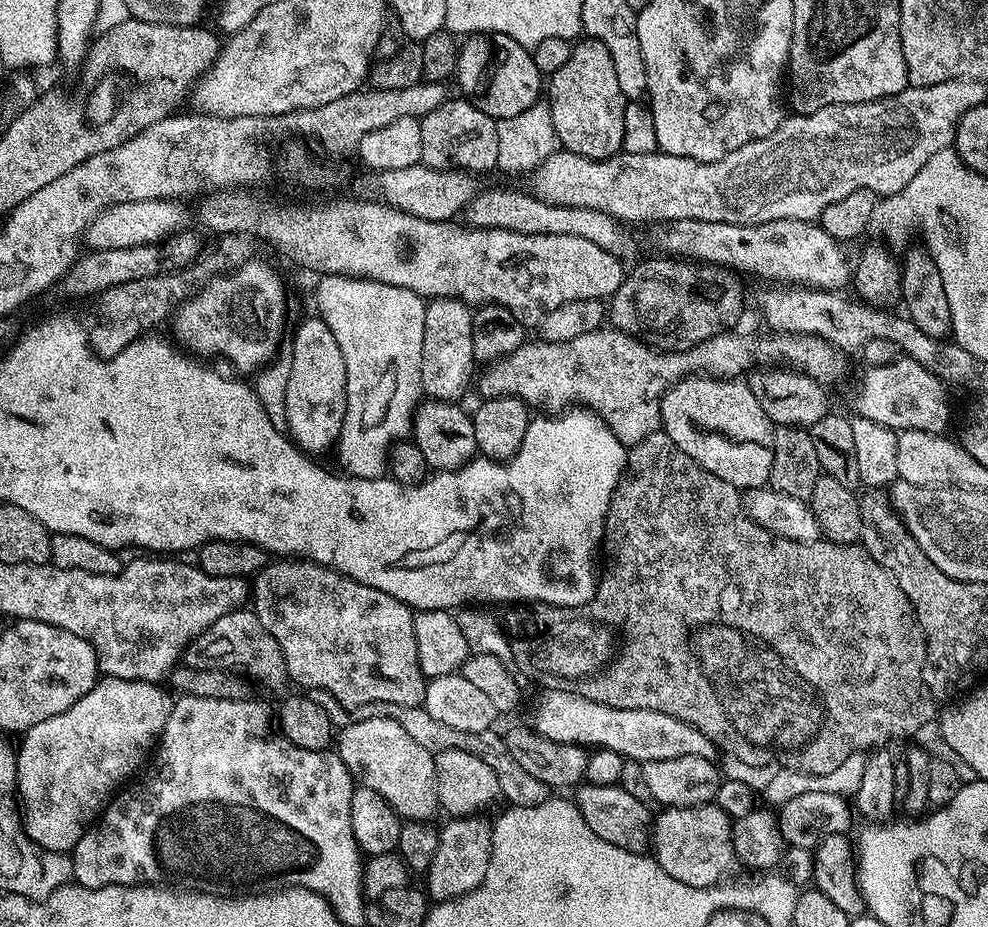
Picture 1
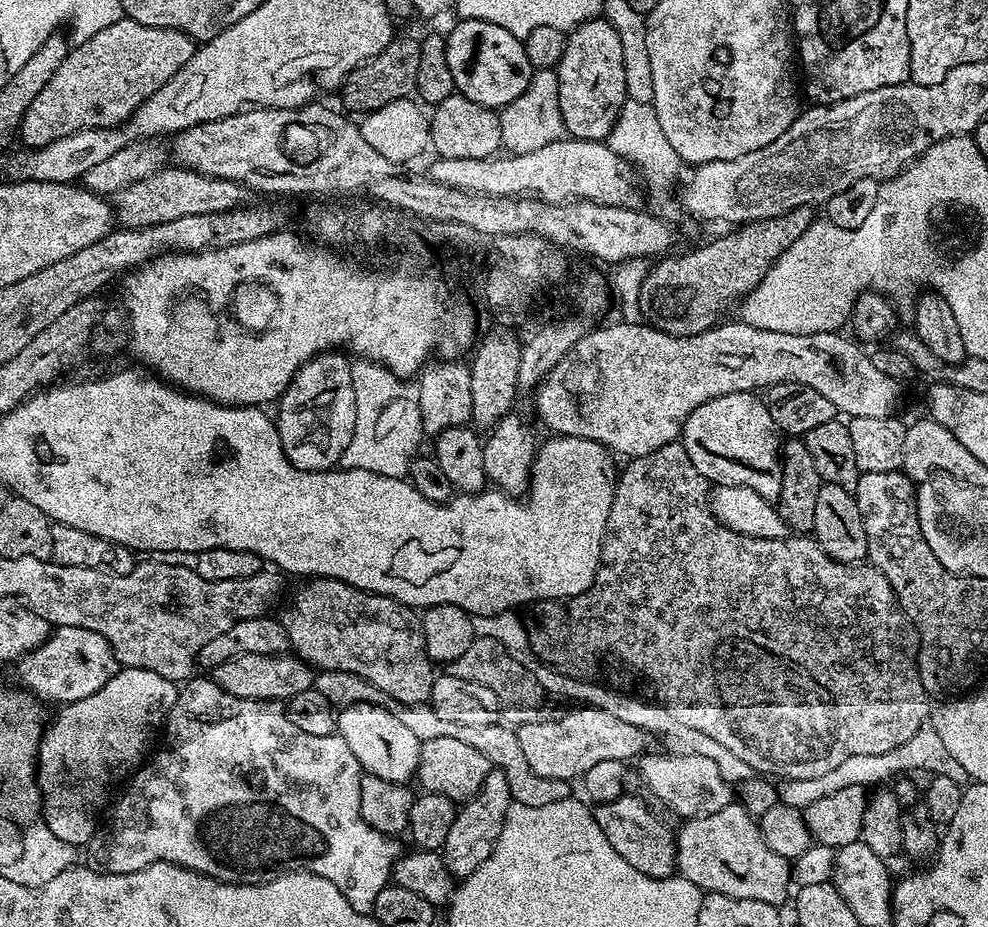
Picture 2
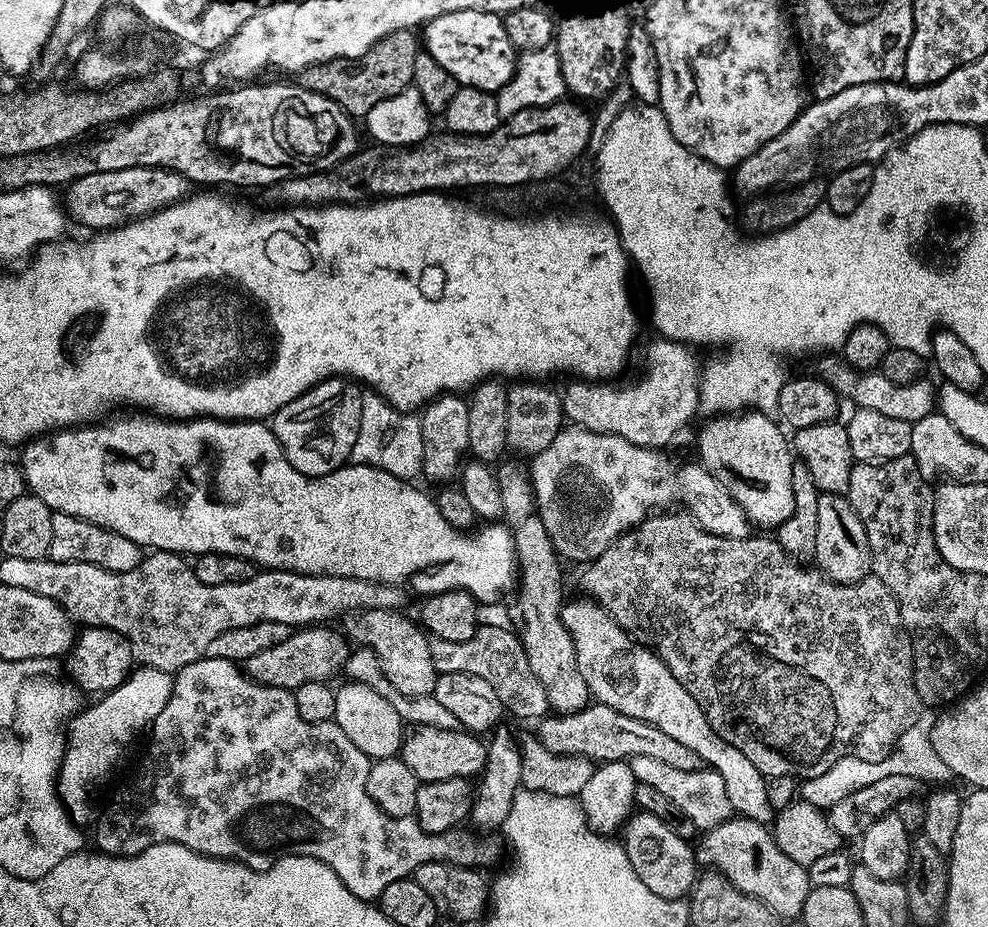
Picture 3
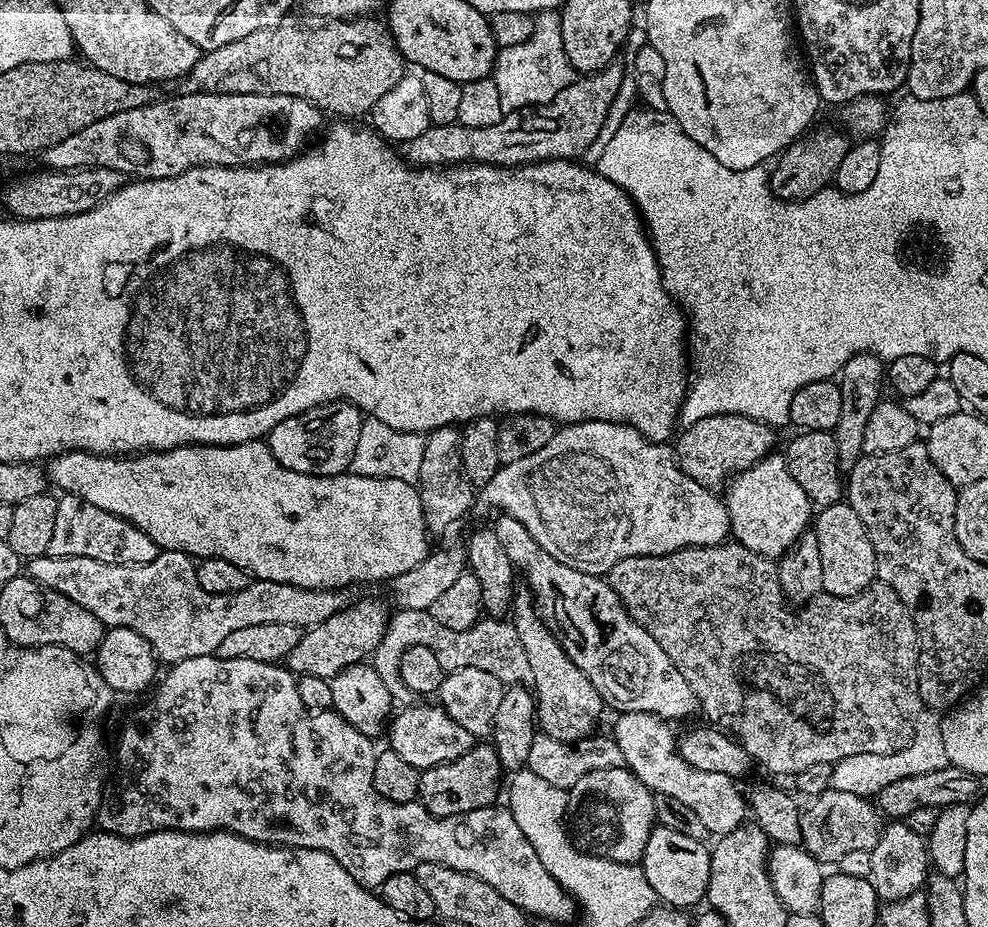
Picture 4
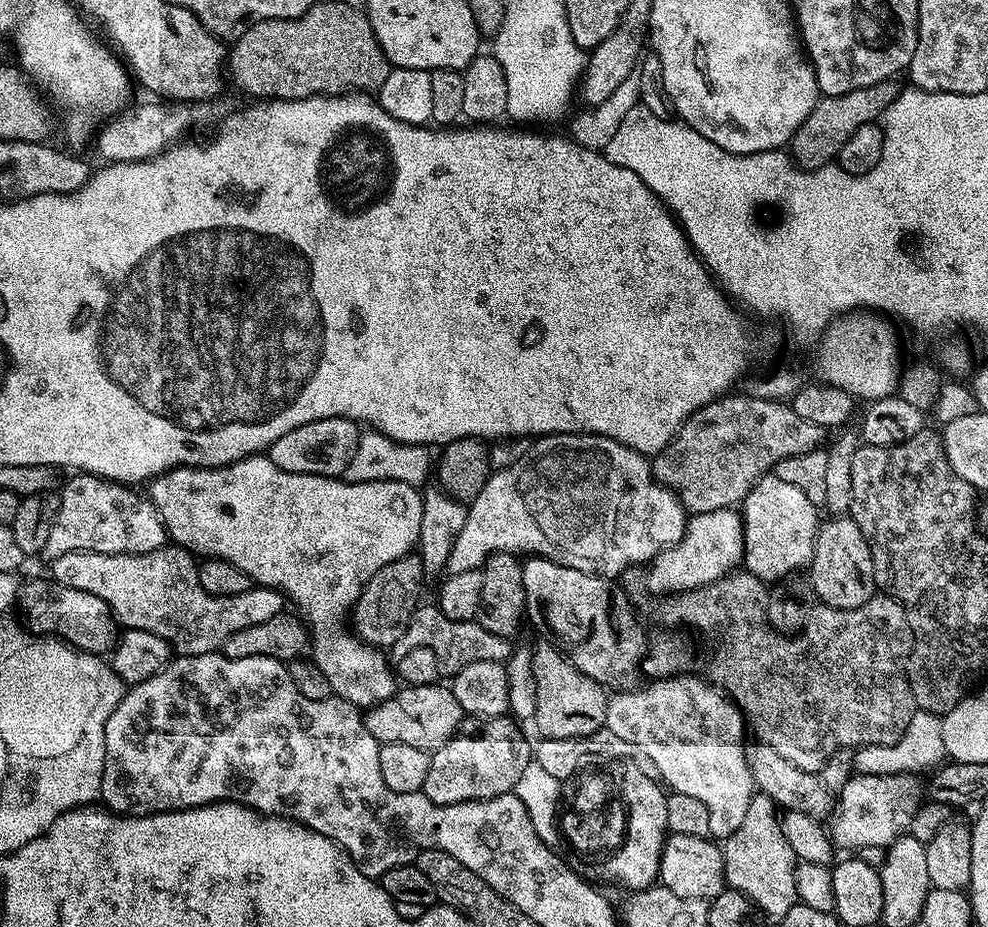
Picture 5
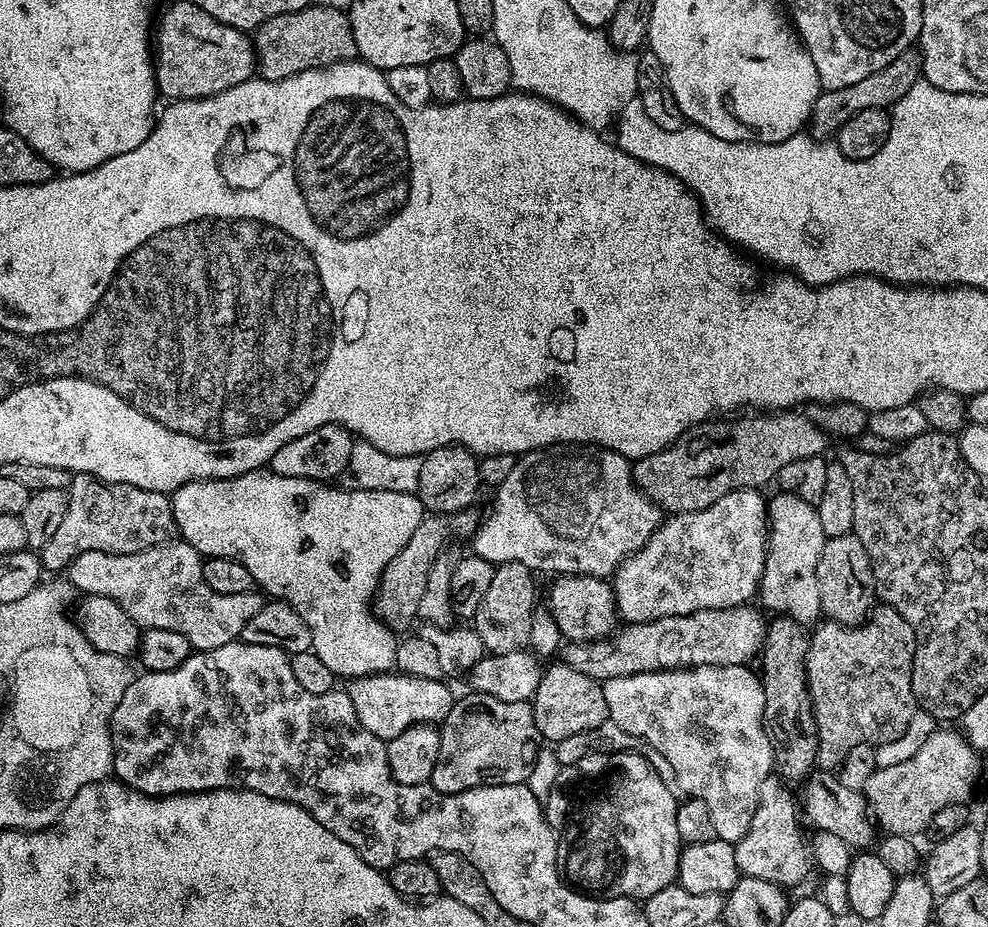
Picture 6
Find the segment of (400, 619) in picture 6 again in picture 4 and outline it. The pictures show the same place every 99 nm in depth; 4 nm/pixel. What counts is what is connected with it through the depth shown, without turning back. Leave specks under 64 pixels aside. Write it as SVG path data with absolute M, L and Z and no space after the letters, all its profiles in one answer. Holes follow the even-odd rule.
M353 599L348 608L334 614L334 618L326 618L326 622L313 624L301 635L298 646L290 650L286 659L288 671L297 677L313 676L331 681L343 668L367 661L368 655L383 642L384 635L388 632L390 608L381 600Z

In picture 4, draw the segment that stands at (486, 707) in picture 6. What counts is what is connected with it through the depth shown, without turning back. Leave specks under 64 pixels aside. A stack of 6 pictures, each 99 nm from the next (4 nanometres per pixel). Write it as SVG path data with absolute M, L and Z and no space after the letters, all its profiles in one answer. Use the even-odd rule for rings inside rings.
M480 742L462 754L462 758L454 758L454 762L439 764L426 768L420 774L420 794L418 803L435 816L457 816L470 810L491 808L497 803L496 791L501 791L502 769L500 759L491 743Z

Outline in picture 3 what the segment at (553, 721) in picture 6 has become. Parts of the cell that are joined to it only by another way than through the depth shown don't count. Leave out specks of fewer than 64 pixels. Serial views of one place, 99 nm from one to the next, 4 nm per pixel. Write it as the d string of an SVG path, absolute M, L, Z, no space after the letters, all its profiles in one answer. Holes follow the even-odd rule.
M520 458L508 459L499 461L495 474L504 507L502 520L512 534L518 565L516 601L510 604L512 628L526 650L526 662L530 662L534 678L538 678L538 682L542 682L542 690L546 690L549 709L556 714L577 712L588 707L590 693L586 678L582 678L582 670L578 670L572 635L560 617L565 599L564 576L560 573L562 560L552 547L546 526L542 526L542 518L536 513L536 492L532 489L529 465Z

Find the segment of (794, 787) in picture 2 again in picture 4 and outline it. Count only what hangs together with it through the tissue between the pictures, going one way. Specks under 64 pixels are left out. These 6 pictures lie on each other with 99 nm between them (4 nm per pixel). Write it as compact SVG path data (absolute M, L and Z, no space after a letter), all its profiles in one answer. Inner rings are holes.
M920 724L920 732L914 732L912 740L905 748L898 750L900 756L895 754L854 754L849 758L836 761L833 765L831 776L831 787L842 790L844 793L854 793L865 798L881 791L882 788L890 785L900 778L909 777L910 774L925 773L926 770L938 770L949 765L948 755L942 746L942 730L940 724Z

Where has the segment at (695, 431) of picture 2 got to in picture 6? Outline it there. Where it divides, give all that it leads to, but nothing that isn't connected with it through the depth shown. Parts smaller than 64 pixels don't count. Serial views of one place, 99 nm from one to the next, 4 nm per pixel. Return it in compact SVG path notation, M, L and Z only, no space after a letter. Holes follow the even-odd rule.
M777 491L775 495L766 504L768 546L764 549L758 600L769 613L788 616L794 622L812 626L822 616L818 598L818 558L822 558L826 539L822 522L818 522L816 505L789 492Z

